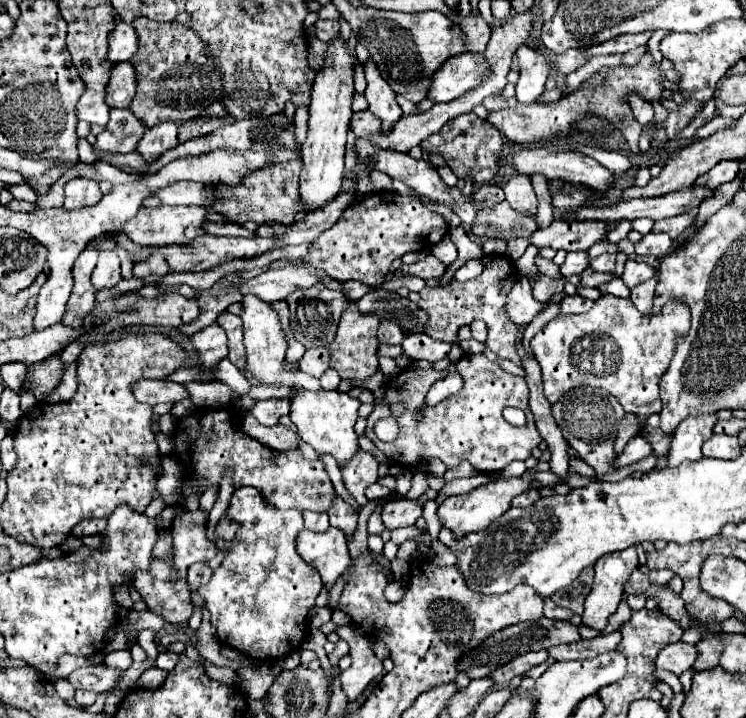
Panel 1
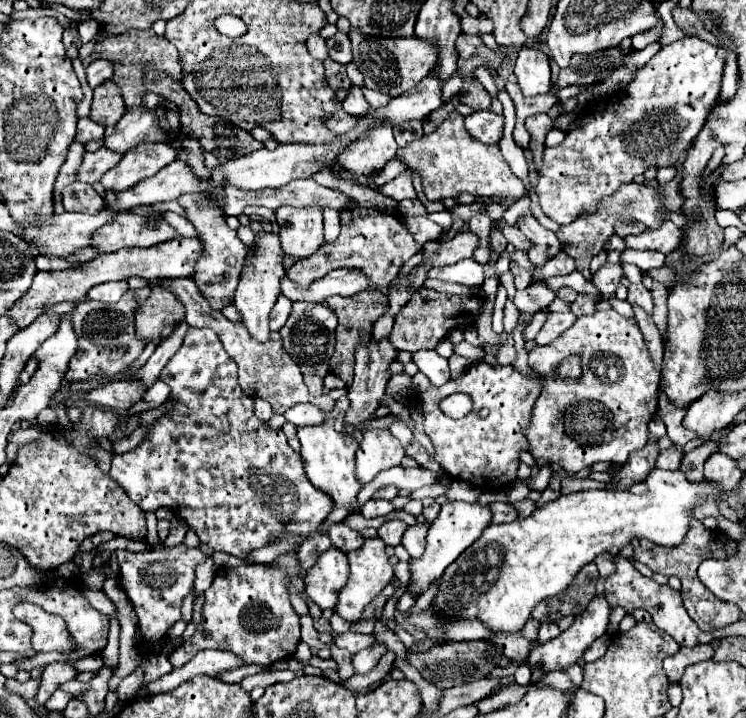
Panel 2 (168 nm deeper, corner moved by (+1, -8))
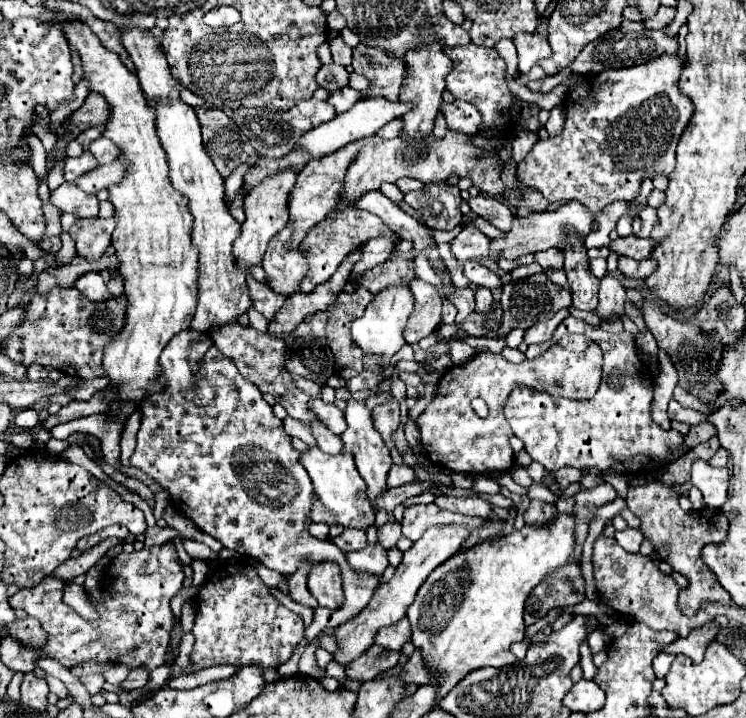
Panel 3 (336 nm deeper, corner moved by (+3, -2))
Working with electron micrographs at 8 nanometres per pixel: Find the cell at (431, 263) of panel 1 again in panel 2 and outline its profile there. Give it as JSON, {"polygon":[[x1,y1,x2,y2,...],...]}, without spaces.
{"polygon":[[463,259,455,265,433,267,427,273,427,279,441,279,451,283,461,283,467,287,479,287,483,283,483,267,473,259]]}

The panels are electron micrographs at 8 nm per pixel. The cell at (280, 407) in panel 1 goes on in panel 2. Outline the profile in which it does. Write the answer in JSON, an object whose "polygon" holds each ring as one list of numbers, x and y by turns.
{"polygon":[[299,403,287,409,283,417,293,425,315,425,315,421,323,421,323,411,311,403]]}

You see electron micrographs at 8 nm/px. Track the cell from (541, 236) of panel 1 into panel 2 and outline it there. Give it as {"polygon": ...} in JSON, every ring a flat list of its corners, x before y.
{"polygon":[[503,225,503,235,505,235,505,239,511,243,511,245,515,245,519,251,523,251,523,253,527,253,533,245,531,245,531,241,527,241,527,237,517,229,517,227,509,227,509,225]]}

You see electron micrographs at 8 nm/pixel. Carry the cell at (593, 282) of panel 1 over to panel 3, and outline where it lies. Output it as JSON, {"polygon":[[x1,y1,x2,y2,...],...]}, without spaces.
{"polygon":[[543,273,531,275,525,279,513,279,507,285,503,285,503,295,501,295,501,307,503,307,503,319,499,327,499,335,509,335,511,329,515,327,527,327,537,321,547,321,551,319,559,309,567,309,571,305,571,293,565,291,563,287,557,287,547,281]]}

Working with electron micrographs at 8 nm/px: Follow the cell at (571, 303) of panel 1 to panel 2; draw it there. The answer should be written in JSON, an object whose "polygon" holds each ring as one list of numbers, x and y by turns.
{"polygon":[[567,311,567,313,549,313,543,329,537,333,535,341,537,345,547,345,551,343,553,339,557,339,563,331,567,331,573,323,577,321,577,315]]}

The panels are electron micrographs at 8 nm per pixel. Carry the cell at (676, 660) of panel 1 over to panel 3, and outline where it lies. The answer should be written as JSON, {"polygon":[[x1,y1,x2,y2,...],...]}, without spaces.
{"polygon":[[715,621,705,623,703,627,689,633,687,637,677,637,677,641,669,643,663,651,665,653,675,653,675,655,681,653,681,655,691,657,693,661,701,661,703,653,705,653,705,647,715,639,717,631,719,631,719,625]]}

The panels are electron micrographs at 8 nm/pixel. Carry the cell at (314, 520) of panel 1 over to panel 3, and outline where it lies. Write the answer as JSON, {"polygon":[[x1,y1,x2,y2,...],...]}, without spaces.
{"polygon":[[303,563,299,567,299,571,291,575,291,579,289,579,289,595,291,595,291,599,295,603,301,603,301,605,311,607,311,609,317,609,318,602,311,597,309,589,307,589,307,583,305,583,309,569,311,569,311,563]]}

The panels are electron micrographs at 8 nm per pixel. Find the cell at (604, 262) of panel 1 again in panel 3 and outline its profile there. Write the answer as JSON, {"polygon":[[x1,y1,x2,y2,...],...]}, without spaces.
{"polygon":[[605,275,601,279,597,315,603,321,611,321,613,317,621,319,625,315,625,289,619,283,617,275]]}

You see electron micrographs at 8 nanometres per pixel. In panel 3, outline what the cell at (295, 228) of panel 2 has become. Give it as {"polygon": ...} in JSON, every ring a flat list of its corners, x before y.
{"polygon":[[289,225,285,229,281,229,279,235,275,235,271,239,269,249,267,249,267,253,263,257,263,263,261,263,261,267,265,269,265,285,271,291,275,291,277,295,281,295,281,297,291,297,293,293,297,293,299,291,299,283,307,273,307,263,305,263,305,257,301,255,301,247,297,247,293,251,287,251,285,249,287,243,289,243]]}

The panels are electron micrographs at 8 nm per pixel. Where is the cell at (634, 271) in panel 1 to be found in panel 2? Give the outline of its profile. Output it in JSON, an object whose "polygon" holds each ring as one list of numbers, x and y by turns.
{"polygon":[[639,283,639,285,629,285,629,295,627,295,629,303,637,303,639,307,643,307,647,313,653,311,653,301,651,301,651,293,649,289]]}

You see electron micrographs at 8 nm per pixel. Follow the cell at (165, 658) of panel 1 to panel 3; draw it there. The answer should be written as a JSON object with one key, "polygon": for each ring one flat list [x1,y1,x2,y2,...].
{"polygon":[[131,669,129,675,125,677,125,681,121,683,121,689,123,689,123,691,141,689,147,681,149,681,149,671,147,671,147,669]]}

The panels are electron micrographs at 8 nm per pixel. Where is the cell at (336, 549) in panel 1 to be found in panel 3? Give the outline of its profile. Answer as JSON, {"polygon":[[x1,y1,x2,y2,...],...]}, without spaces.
{"polygon":[[335,563,313,565,307,577,307,587,309,587,309,593,319,601,321,607,339,609,343,605,341,571]]}

